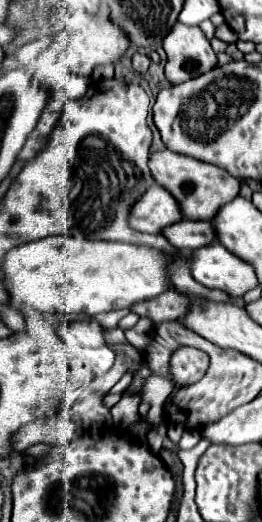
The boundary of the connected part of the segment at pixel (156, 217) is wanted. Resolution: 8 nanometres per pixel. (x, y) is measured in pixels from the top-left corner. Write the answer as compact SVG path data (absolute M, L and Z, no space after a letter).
M152 184L130 208L128 224L138 232L160 234L164 226L182 220L178 202L158 184Z

